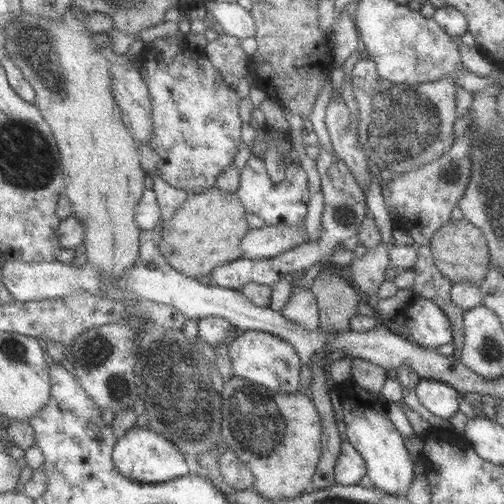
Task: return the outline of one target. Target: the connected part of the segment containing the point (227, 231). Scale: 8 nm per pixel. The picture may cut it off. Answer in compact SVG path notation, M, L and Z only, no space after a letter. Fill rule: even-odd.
M215 187L191 194L179 211L165 221L160 250L170 266L185 276L207 276L216 268L242 258L241 241L251 231L245 220L245 212L247 210L238 193Z

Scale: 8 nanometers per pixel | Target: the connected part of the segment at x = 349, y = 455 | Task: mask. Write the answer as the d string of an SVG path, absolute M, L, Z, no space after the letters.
M349 440L343 441L342 452L336 467L336 483L357 485L365 475L368 475L368 465L364 457Z

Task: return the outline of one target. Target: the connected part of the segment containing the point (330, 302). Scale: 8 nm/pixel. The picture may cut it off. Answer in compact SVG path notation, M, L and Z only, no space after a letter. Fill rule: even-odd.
M326 265L313 280L312 291L319 300L320 329L327 334L349 332L351 318L359 314L359 290L353 288L342 273L334 273Z

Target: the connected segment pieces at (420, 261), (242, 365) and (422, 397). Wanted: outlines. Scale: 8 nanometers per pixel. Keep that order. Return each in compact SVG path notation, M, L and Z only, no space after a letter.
M429 245L419 246L418 258L413 269L416 272L414 289L417 294L437 302L452 321L454 355L461 358L461 351L465 345L464 315L467 311L457 306L457 303L452 299L454 282L449 280L435 265L433 250Z
M259 330L241 332L229 344L229 357L235 376L263 384L263 386L277 392L297 392L301 390L302 358L300 353L289 341L283 340L273 333Z
M423 378L415 392L422 405L434 415L449 419L459 412L460 392L443 380Z

